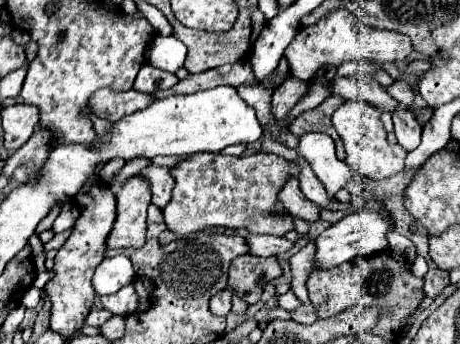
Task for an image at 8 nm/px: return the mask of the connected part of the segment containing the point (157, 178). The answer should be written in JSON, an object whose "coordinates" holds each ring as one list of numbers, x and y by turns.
{"coordinates":[[147,165,139,177,143,175,143,179,149,179,151,183,151,195,153,195,153,203,157,207,165,207,171,199,171,189,173,189,173,179,169,175,167,167,157,167,157,165]]}

